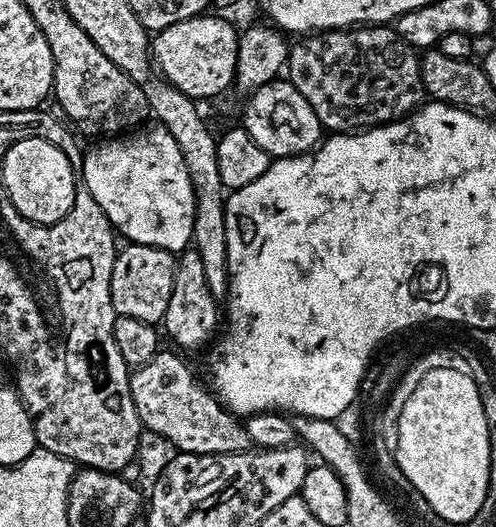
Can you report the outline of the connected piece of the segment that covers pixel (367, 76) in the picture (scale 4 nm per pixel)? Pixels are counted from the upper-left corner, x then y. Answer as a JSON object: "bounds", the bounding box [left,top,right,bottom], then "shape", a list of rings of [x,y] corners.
{"bounds":[288,24,427,132],"shape":[[[358,24],[344,30],[324,30],[299,37],[295,42],[289,47],[288,80],[312,104],[312,112],[316,112],[327,131],[357,132],[383,122],[396,122],[413,114],[427,97],[415,47],[409,46],[389,25]]]}

